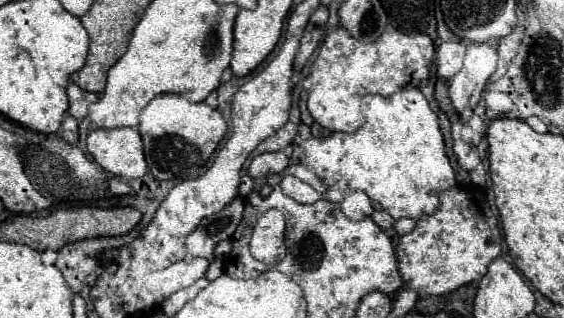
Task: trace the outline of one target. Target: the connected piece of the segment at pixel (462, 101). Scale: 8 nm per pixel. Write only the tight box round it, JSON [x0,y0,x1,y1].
[450,42,498,139]

